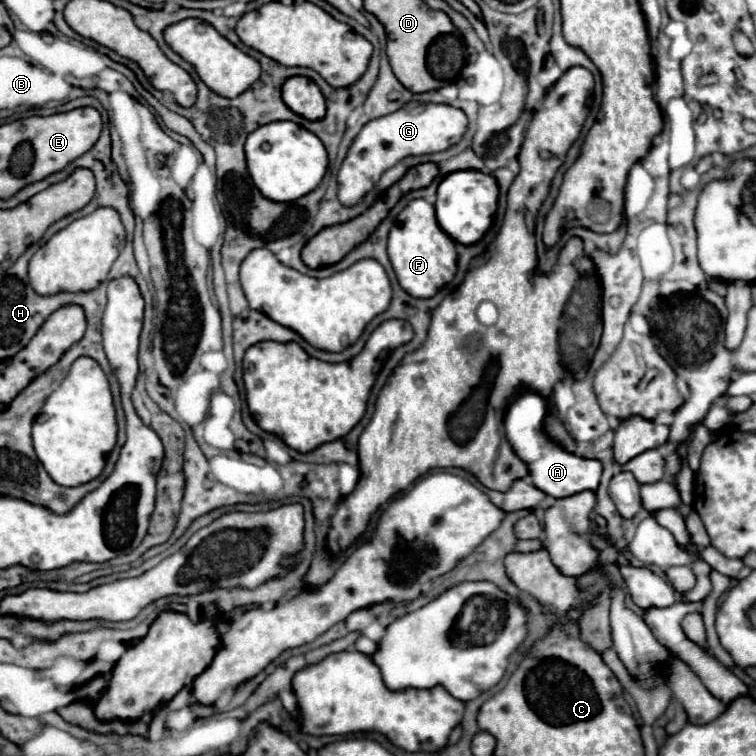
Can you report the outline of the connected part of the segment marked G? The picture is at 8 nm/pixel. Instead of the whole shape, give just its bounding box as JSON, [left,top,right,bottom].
[338,101,468,207]

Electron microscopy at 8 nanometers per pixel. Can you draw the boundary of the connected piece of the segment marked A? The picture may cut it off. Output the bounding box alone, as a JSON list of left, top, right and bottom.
[504,391,602,497]

